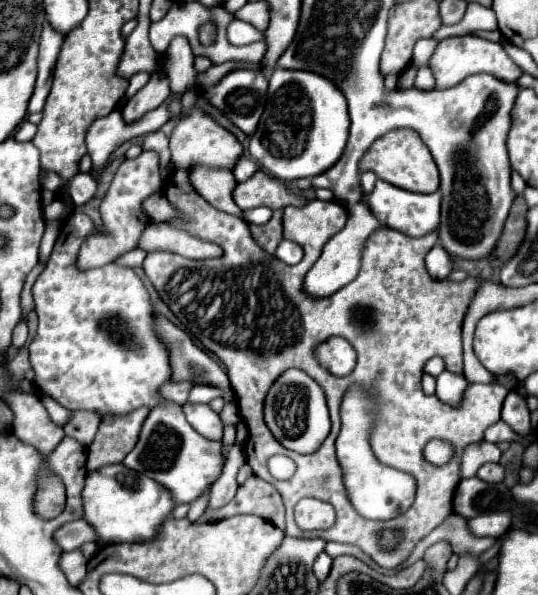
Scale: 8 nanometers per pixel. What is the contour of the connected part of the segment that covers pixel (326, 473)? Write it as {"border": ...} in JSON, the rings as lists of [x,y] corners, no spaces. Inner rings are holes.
{"border":[[[188,90],[186,94],[182,94],[182,114],[169,136],[171,160],[176,164],[172,174],[176,176],[166,186],[166,196],[178,210],[188,216],[188,222],[174,220],[172,224],[182,224],[182,228],[186,228],[190,234],[220,244],[224,254],[222,258],[214,260],[190,260],[172,252],[150,252],[142,268],[146,270],[146,276],[158,290],[160,298],[180,318],[180,322],[208,350],[212,350],[224,366],[228,366],[228,378],[236,394],[240,416],[248,426],[248,440],[244,442],[246,464],[252,468],[254,476],[274,484],[282,494],[285,534],[297,538],[322,538],[324,542],[352,544],[366,552],[378,566],[396,568],[412,554],[414,546],[424,536],[428,536],[438,524],[442,524],[450,516],[452,496],[460,482],[460,454],[464,452],[464,446],[480,442],[484,438],[484,430],[500,420],[502,402],[510,392],[498,382],[468,384],[460,408],[446,406],[436,396],[426,396],[422,392],[422,368],[432,356],[440,356],[446,362],[446,370],[462,374],[462,322],[482,280],[472,276],[462,282],[430,278],[424,266],[424,256],[438,242],[436,230],[432,234],[412,238],[398,230],[380,226],[366,240],[362,252],[362,268],[356,280],[352,280],[332,296],[308,296],[302,288],[304,276],[318,260],[330,236],[344,228],[346,208],[338,202],[322,200],[312,200],[302,208],[286,206],[283,211],[283,237],[300,245],[304,250],[304,258],[296,266],[284,266],[282,260],[274,260],[274,256],[268,256],[268,252],[260,250],[260,246],[254,242],[248,224],[242,218],[216,210],[190,184],[188,170],[192,164],[232,170],[236,160],[242,156],[242,144],[236,140],[236,136],[222,128],[216,120],[212,120],[204,110],[200,110],[196,106],[198,98],[198,90]],[[202,270],[208,272],[210,290],[208,296],[198,302],[198,290],[194,290],[194,286]],[[272,288],[276,288],[276,296],[270,294]],[[334,336],[342,336],[358,352],[356,368],[348,376],[330,374],[314,354],[318,344]],[[288,368],[304,370],[322,386],[326,394],[326,404],[332,414],[332,430],[326,442],[316,452],[306,456],[282,448],[264,424],[262,416],[264,398],[272,382],[276,382],[276,378]],[[354,382],[366,382],[366,386],[376,388],[376,394],[380,396],[376,430],[370,438],[374,456],[382,464],[414,474],[418,478],[418,494],[414,504],[404,514],[386,522],[366,520],[354,510],[342,482],[342,466],[336,458],[334,440],[340,432],[340,400],[344,390]],[[432,438],[442,438],[454,444],[456,454],[448,462],[448,466],[438,468],[422,458],[422,448]],[[276,454],[284,454],[296,462],[296,472],[292,478],[276,480],[266,470],[268,458]],[[300,498],[318,498],[322,502],[330,502],[336,508],[336,514],[332,512],[330,504],[298,502]],[[300,528],[319,531],[302,532]],[[382,528],[398,528],[404,532],[404,540],[398,550],[380,550],[376,530]]]}

